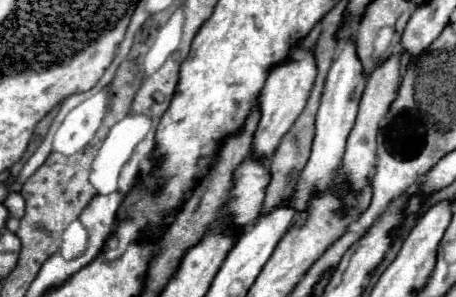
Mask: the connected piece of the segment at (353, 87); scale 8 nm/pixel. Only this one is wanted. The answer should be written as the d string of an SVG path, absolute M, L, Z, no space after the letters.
M346 38L342 42L342 50L340 54L336 54L328 76L326 76L326 84L324 84L324 94L320 100L320 108L316 114L316 136L314 136L314 144L312 144L312 154L310 154L310 162L306 164L306 168L300 172L296 186L294 186L294 208L296 210L304 210L308 204L308 198L314 190L324 190L330 186L330 180L334 178L334 170L340 166L342 162L342 154L346 148L346 138L350 134L350 130L354 128L356 122L356 114L358 114L358 104L362 98L362 92L366 88L366 70L362 66L362 62L358 62L358 52L354 46L354 38Z

